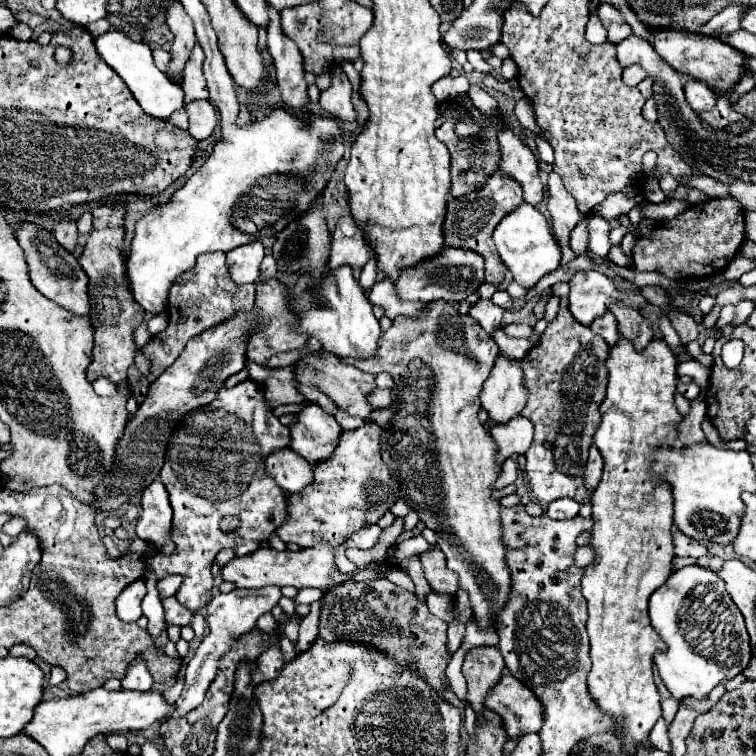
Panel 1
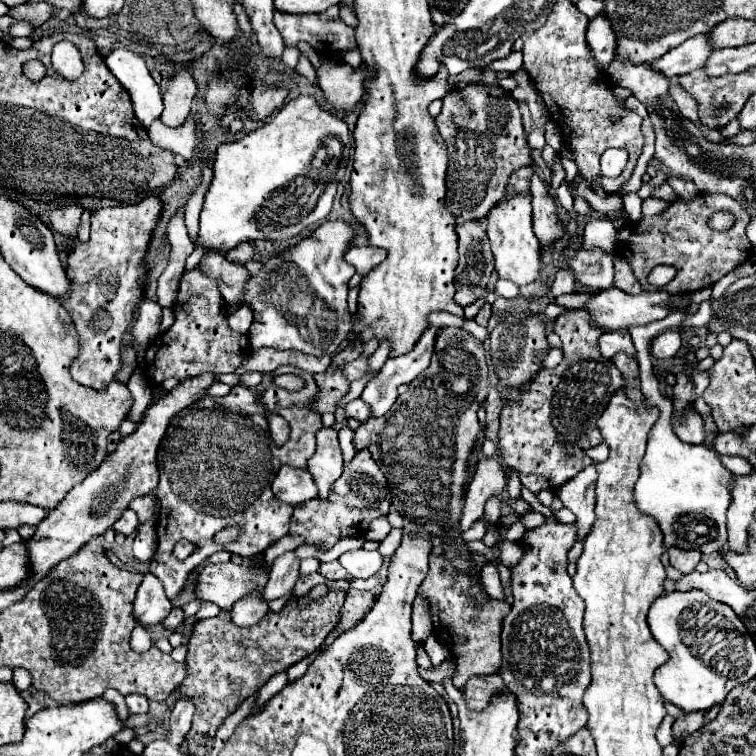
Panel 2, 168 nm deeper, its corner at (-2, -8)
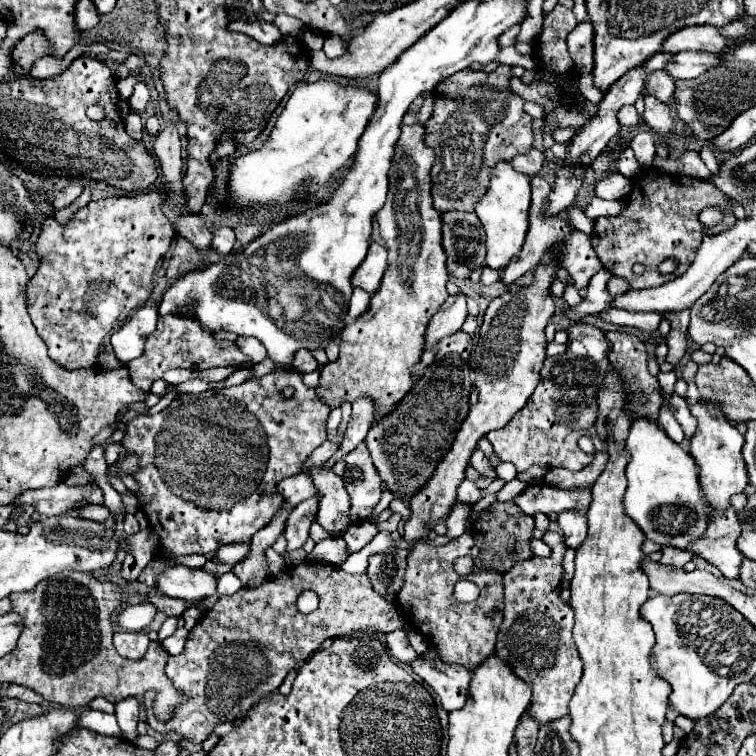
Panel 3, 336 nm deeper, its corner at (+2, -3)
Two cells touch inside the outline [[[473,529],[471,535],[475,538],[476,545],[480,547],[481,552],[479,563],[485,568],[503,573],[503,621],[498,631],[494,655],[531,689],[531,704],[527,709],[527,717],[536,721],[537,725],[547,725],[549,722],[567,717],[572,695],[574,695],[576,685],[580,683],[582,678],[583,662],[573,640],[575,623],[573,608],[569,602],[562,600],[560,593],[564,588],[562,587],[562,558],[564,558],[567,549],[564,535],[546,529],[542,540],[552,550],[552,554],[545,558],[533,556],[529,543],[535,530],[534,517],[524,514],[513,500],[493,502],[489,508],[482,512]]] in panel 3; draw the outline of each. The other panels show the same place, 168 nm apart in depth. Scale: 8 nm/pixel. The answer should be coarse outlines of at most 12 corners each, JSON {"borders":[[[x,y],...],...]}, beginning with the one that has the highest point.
{"borders":[[[493,502],[471,535],[479,563],[504,573],[533,558],[534,517]],[[563,534],[504,571],[497,658],[531,689],[526,716],[569,715],[583,674],[562,600]]]}

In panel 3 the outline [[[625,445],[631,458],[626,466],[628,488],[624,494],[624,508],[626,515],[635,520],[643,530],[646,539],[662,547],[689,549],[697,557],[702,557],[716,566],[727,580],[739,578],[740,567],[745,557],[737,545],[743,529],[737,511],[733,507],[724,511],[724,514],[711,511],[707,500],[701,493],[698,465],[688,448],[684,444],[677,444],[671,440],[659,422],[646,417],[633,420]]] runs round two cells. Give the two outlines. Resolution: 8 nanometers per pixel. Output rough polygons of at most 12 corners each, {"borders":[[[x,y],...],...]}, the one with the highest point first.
{"borders":[[[633,420],[626,515],[690,549],[711,509],[698,465],[659,422]],[[733,507],[711,511],[706,537],[689,550],[739,578],[745,559]]]}

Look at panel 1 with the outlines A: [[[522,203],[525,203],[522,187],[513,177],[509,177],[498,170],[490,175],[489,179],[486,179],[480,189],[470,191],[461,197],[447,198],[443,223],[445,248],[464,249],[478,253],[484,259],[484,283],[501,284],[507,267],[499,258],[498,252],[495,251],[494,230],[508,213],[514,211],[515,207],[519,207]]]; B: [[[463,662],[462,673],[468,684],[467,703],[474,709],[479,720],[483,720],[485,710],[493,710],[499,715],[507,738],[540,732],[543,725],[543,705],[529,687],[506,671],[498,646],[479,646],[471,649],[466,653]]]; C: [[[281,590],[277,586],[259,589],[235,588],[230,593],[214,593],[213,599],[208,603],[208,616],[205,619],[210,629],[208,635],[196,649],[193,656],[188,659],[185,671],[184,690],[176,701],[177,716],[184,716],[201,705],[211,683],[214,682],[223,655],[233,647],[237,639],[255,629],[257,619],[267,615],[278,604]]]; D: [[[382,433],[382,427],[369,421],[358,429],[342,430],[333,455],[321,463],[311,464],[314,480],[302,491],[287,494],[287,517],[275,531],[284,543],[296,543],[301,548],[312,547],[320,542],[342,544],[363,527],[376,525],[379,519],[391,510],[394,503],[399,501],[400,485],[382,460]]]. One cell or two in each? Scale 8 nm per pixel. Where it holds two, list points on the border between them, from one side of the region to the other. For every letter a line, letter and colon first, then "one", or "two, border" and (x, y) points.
A: one
B: two, border (505, 670), (483, 701), (487, 709)
C: one
D: one

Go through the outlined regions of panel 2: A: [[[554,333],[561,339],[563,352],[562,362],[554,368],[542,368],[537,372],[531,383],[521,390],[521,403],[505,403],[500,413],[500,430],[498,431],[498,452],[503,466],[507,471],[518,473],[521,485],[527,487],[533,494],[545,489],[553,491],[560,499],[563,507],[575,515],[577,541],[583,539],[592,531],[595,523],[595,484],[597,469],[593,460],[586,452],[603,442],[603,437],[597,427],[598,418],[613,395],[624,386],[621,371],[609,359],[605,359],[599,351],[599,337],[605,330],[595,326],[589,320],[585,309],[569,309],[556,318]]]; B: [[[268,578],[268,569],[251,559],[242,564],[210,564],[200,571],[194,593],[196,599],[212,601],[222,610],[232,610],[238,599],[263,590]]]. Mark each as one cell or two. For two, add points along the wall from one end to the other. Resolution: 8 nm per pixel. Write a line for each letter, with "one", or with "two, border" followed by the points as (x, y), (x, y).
A: two, border (592, 464), (588, 464), (571, 476), (554, 492)
B: one

